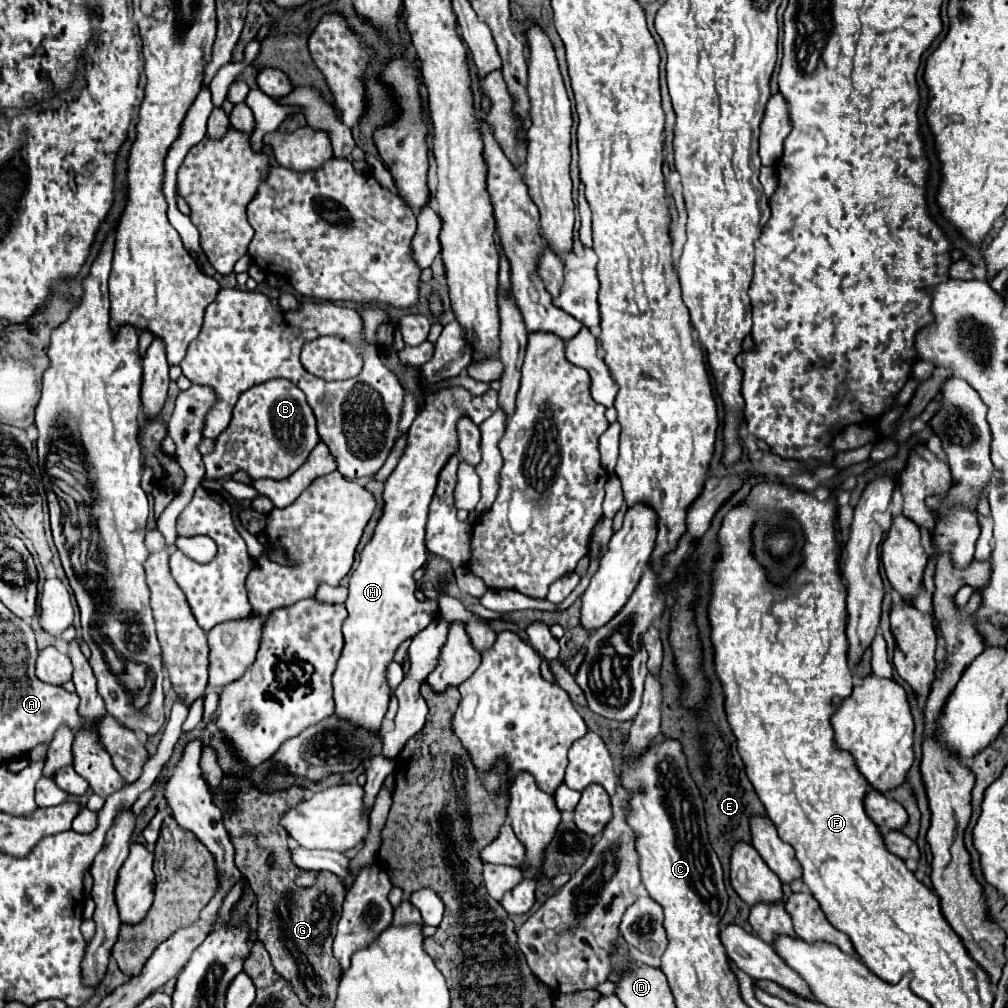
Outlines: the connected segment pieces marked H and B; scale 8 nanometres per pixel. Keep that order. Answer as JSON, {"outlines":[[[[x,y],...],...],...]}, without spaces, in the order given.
{"outlines":[[[[448,386],[428,394],[418,418],[408,430],[406,448],[398,466],[384,484],[382,516],[372,538],[360,552],[358,570],[350,576],[350,594],[346,600],[348,618],[342,626],[344,648],[334,672],[336,716],[370,732],[380,730],[380,722],[388,710],[390,686],[386,674],[396,648],[424,630],[438,614],[436,600],[420,602],[414,596],[414,572],[424,566],[424,528],[438,474],[458,452],[456,422],[468,416],[480,426],[496,408],[498,394],[492,389],[484,396],[472,396],[464,386]]],[[[268,380],[240,396],[230,426],[216,438],[214,450],[204,456],[204,466],[212,480],[232,476],[238,470],[248,472],[254,480],[284,480],[308,460],[318,442],[316,418],[306,396],[292,382]]]]}

